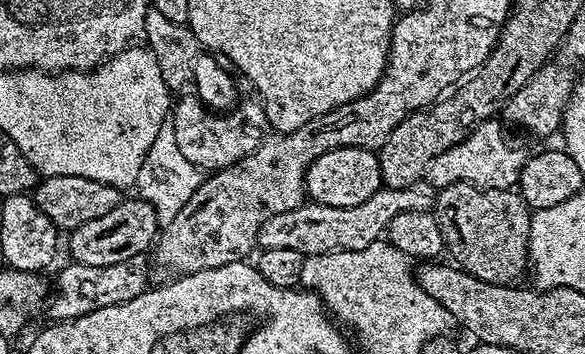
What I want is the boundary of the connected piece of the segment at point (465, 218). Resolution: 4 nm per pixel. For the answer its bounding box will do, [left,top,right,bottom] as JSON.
[433,183,531,285]

